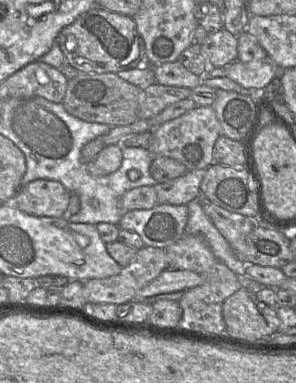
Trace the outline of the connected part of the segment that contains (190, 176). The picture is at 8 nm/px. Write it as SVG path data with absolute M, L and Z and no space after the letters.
M189 170L178 178L156 183L153 187L158 204L187 205L197 199L205 170Z

